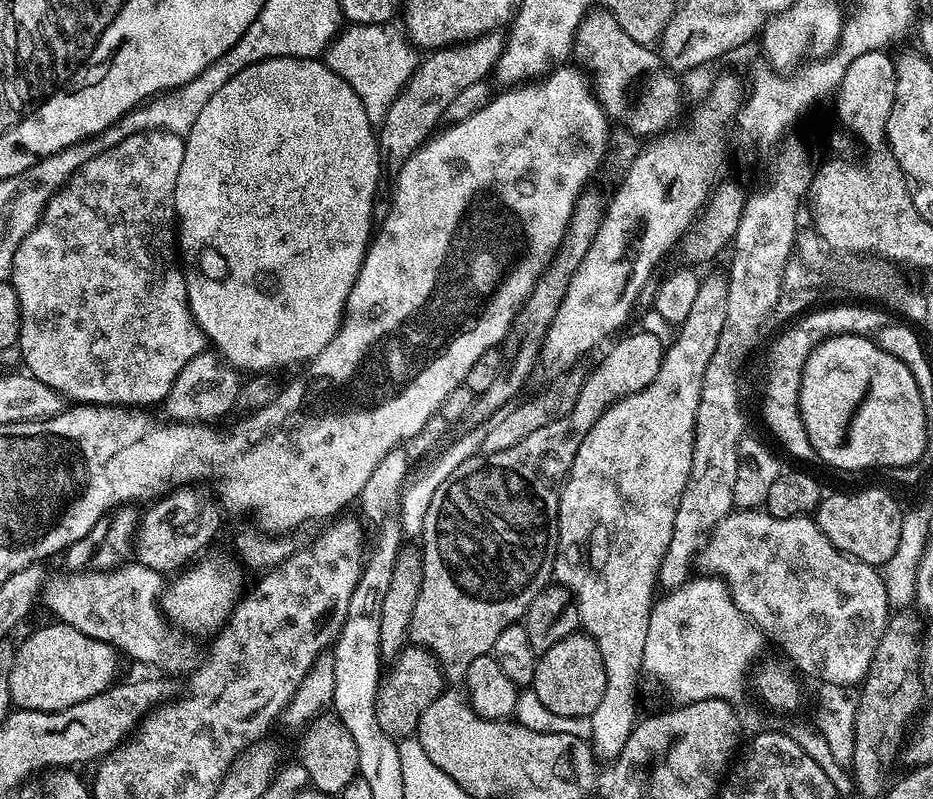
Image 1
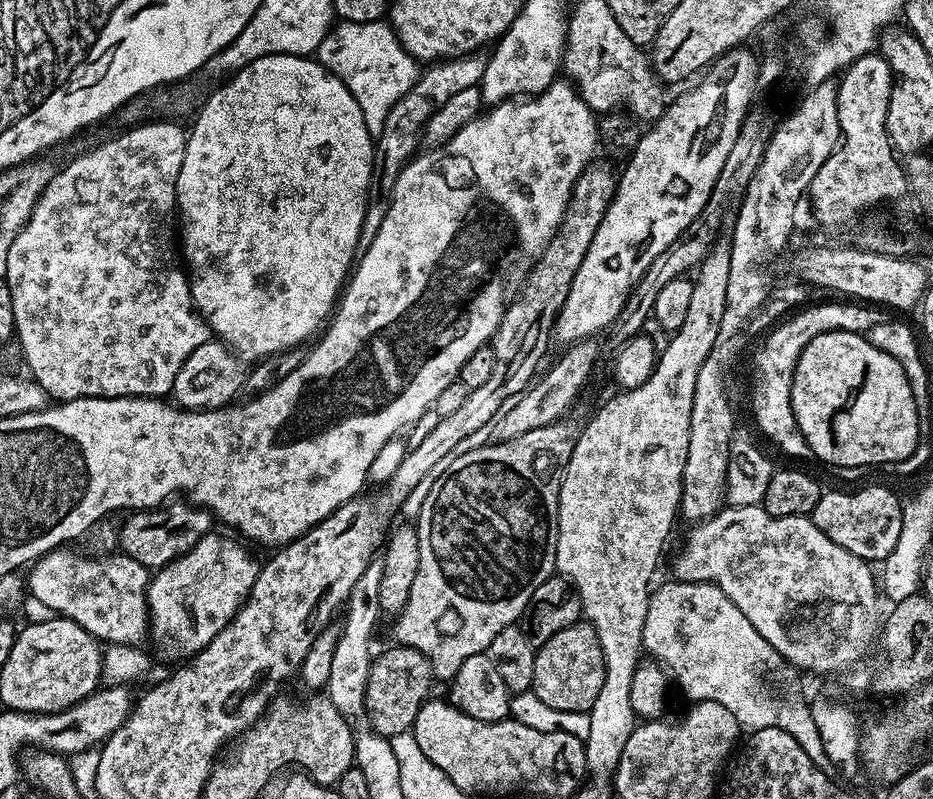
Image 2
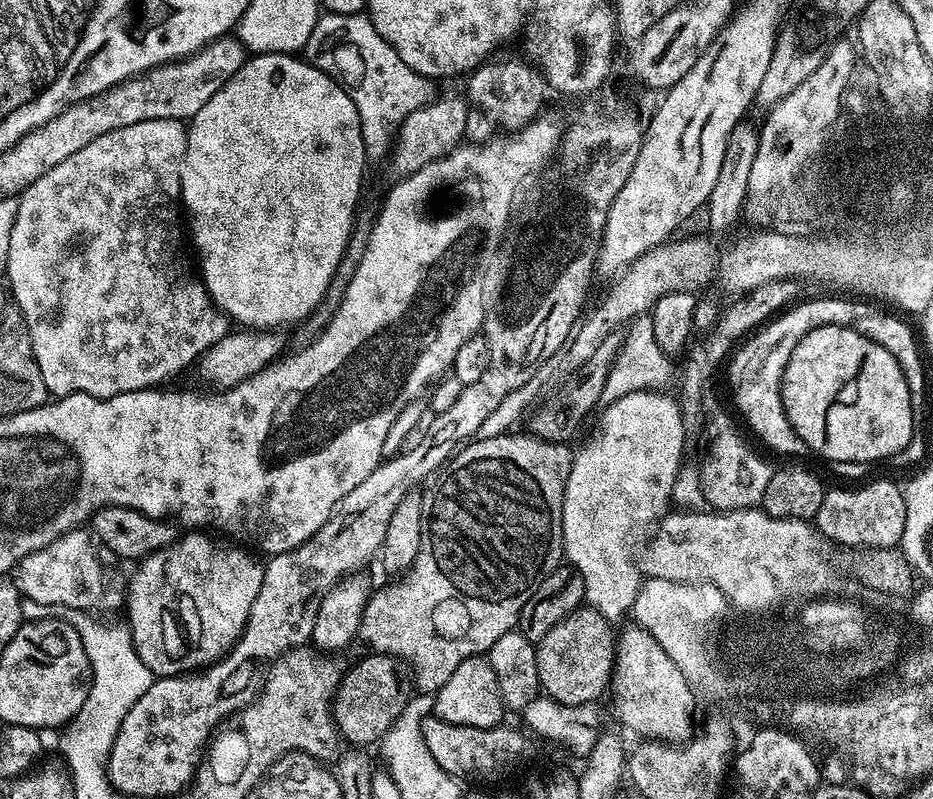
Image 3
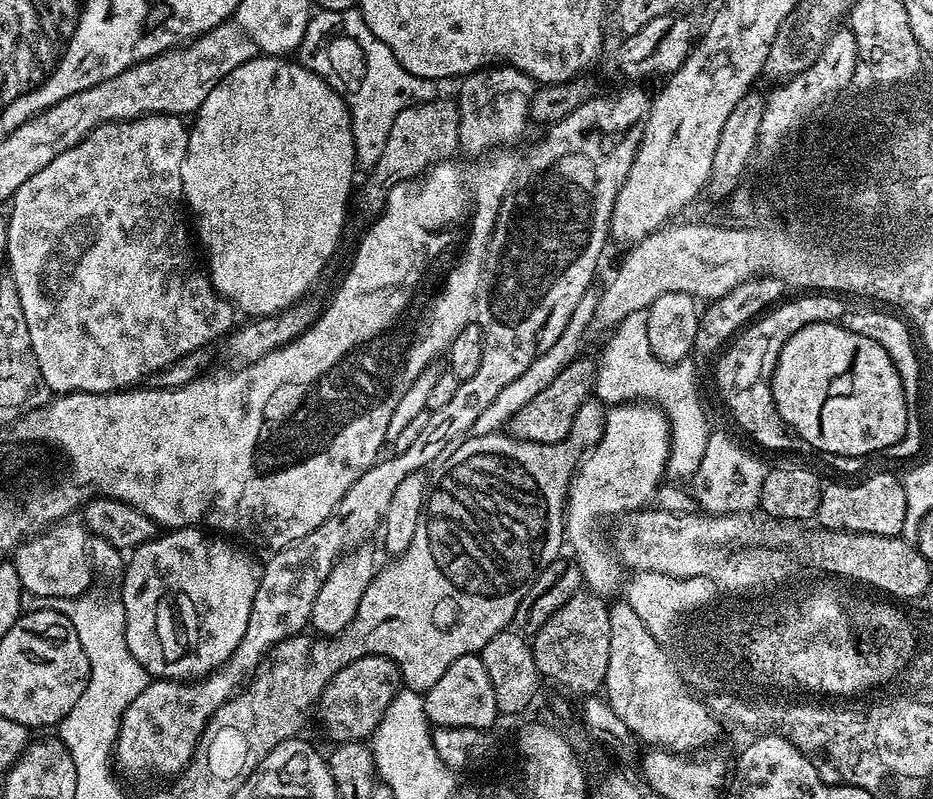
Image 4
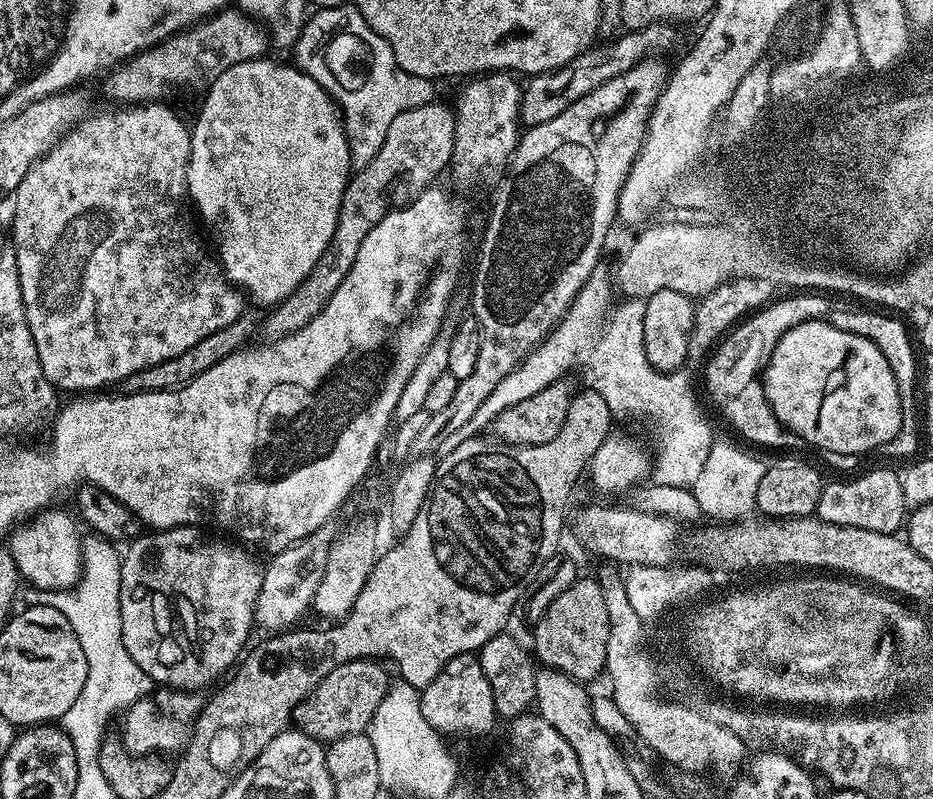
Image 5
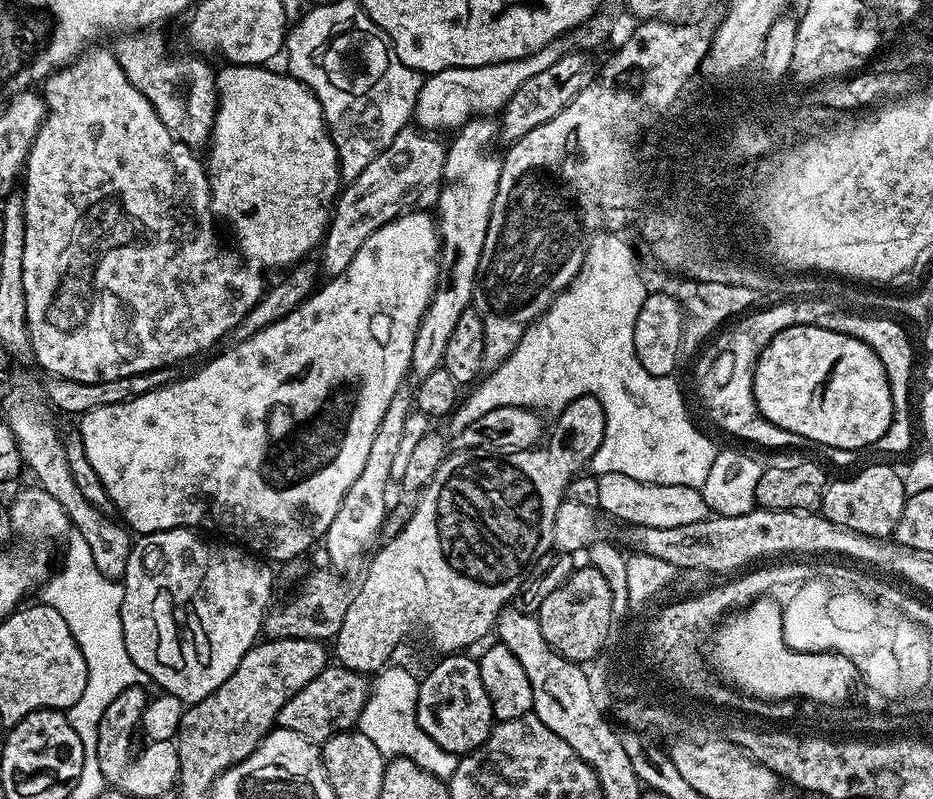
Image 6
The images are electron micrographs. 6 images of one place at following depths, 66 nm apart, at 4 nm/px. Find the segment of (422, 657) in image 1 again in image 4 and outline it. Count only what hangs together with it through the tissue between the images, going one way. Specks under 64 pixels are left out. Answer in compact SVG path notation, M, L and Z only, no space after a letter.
M363 656L350 662L350 666L342 666L342 670L330 678L318 701L320 720L332 742L367 741L396 696L396 680L398 684L396 663L384 656Z

